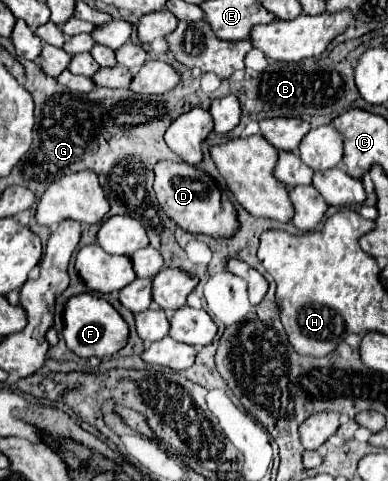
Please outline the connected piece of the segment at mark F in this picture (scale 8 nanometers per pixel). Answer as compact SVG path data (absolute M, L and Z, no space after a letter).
M80 293L66 301L64 307L64 331L62 337L66 347L78 357L110 357L118 353L128 341L128 325L120 313L104 299L92 293Z

